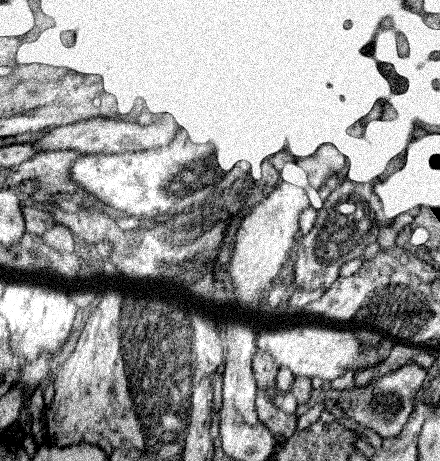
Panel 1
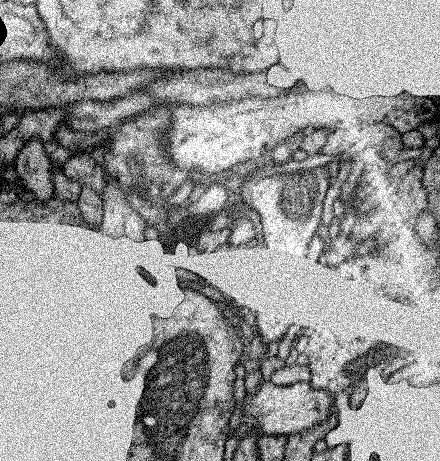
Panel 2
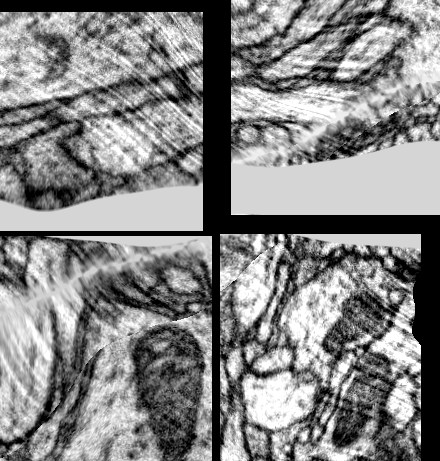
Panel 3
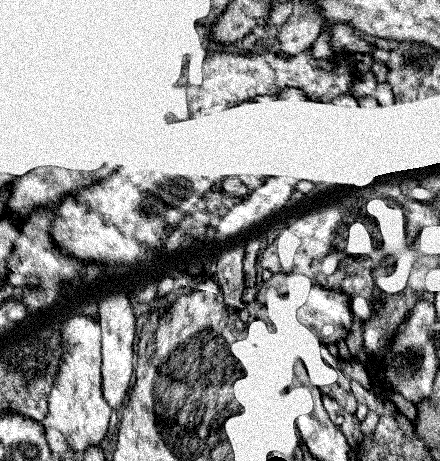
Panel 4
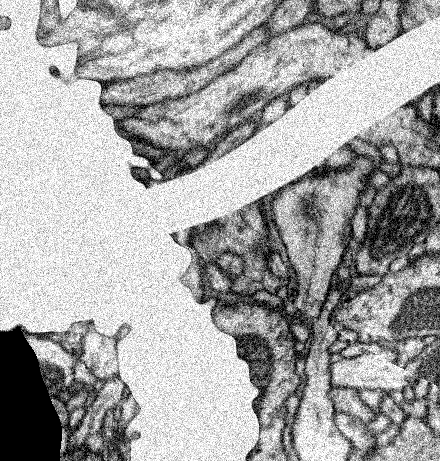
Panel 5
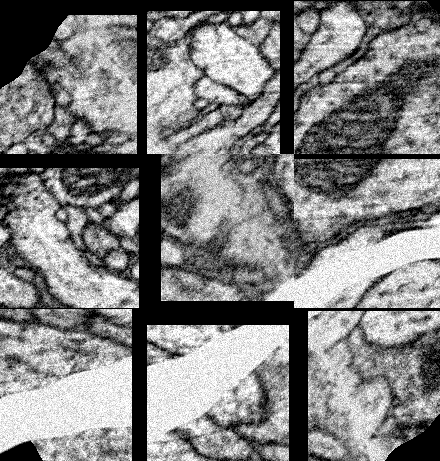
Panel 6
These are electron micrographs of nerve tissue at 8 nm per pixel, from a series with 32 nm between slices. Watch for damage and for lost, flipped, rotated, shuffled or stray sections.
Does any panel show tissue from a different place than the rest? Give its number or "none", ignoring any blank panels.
none

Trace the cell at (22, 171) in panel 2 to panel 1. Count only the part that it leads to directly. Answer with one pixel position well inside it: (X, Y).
(3, 210)

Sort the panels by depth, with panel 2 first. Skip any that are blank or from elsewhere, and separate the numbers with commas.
2, 3, 6, 5, 4, 1

